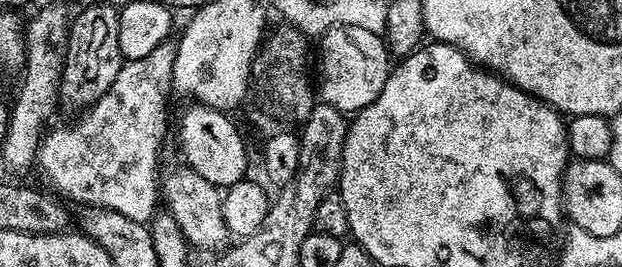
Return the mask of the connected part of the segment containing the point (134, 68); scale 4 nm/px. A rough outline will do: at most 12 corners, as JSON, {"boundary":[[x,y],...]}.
{"boundary":[[176,47],[121,65],[38,169],[127,219],[158,212]]}

